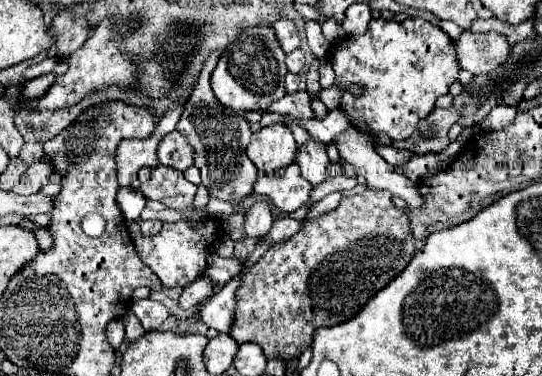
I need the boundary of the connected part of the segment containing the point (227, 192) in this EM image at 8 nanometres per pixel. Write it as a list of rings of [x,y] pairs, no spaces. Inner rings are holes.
[[[213,51],[205,61],[205,67],[197,79],[197,85],[183,107],[183,115],[177,123],[177,131],[181,131],[181,135],[185,135],[187,143],[193,147],[195,165],[199,167],[203,185],[209,189],[211,197],[219,197],[223,201],[235,201],[235,199],[241,199],[243,195],[253,193],[257,167],[251,161],[247,161],[247,153],[245,153],[245,147],[249,145],[253,135],[249,129],[249,123],[245,121],[243,115],[217,103],[211,91],[209,75],[217,65],[219,55],[221,55],[219,51]]]

